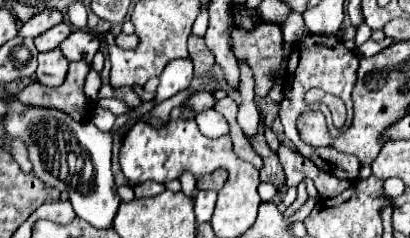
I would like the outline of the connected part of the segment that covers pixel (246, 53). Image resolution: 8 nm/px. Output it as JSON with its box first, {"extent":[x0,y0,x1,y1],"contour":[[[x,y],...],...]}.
{"extent":[231,22,285,98],"contour":[[[263,22],[255,32],[243,32],[234,25],[231,38],[237,60],[245,60],[253,72],[255,94],[265,98],[275,82],[271,72],[281,74],[285,68],[281,26],[277,22]]]}

